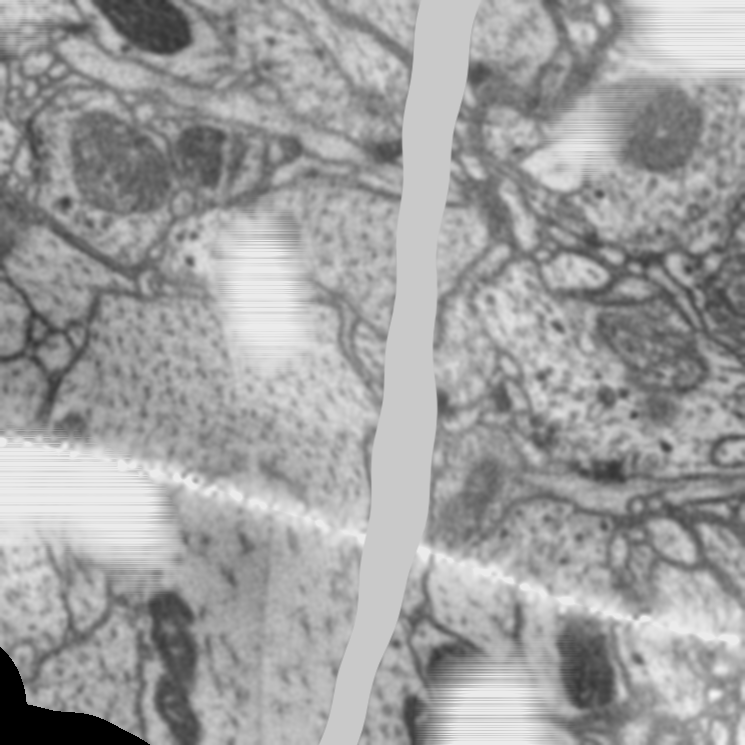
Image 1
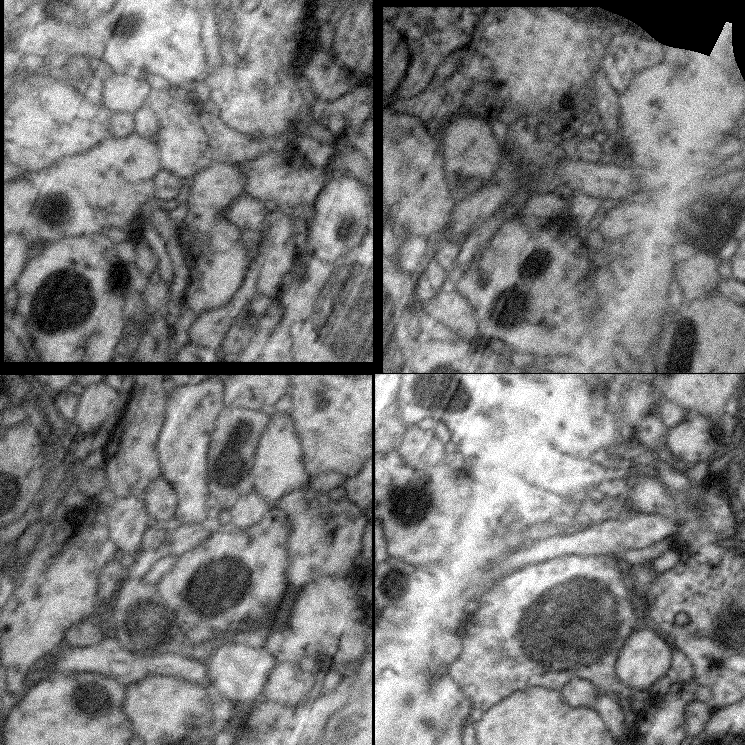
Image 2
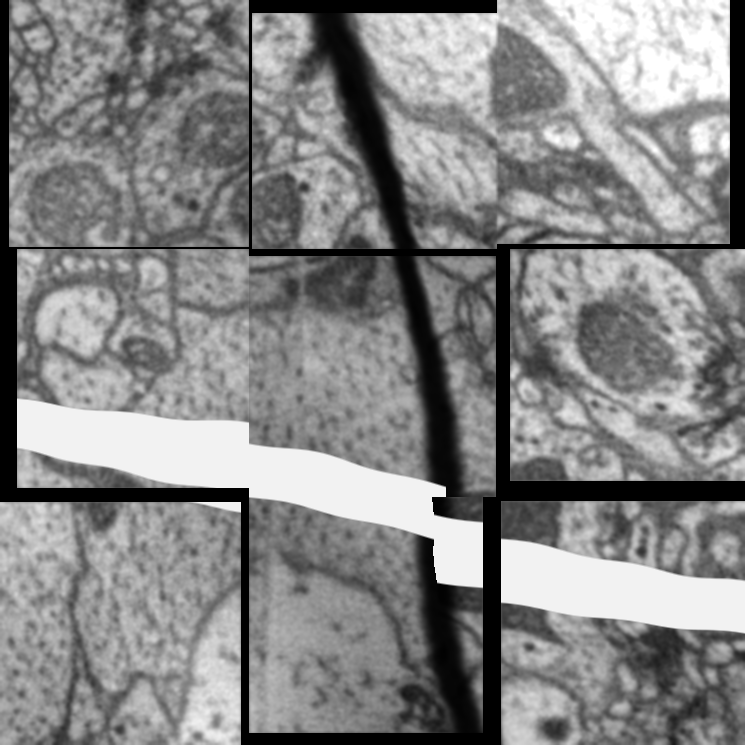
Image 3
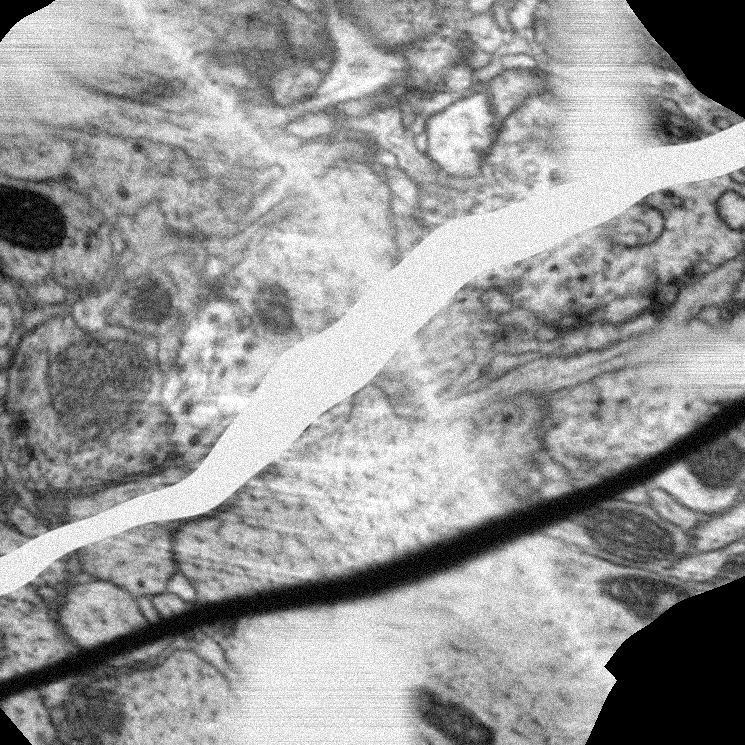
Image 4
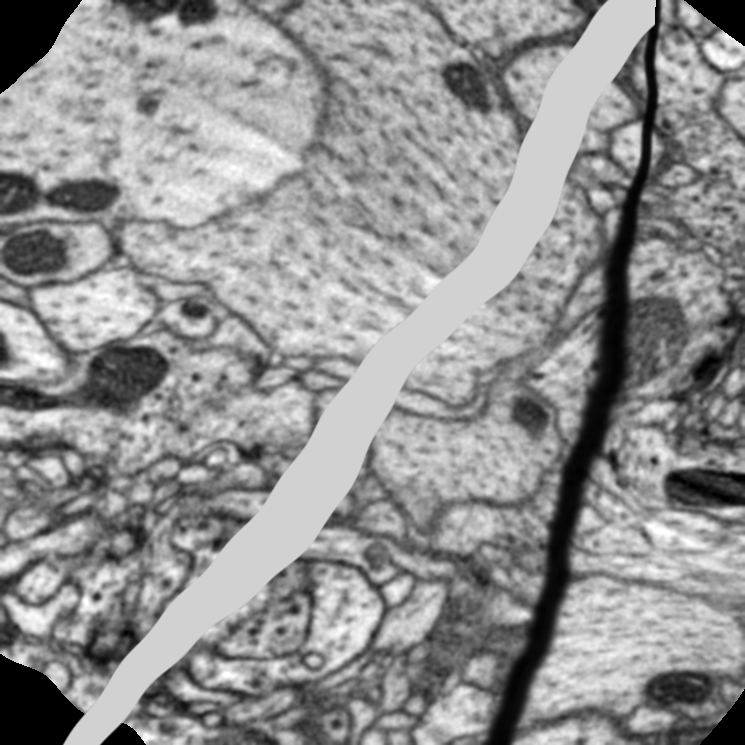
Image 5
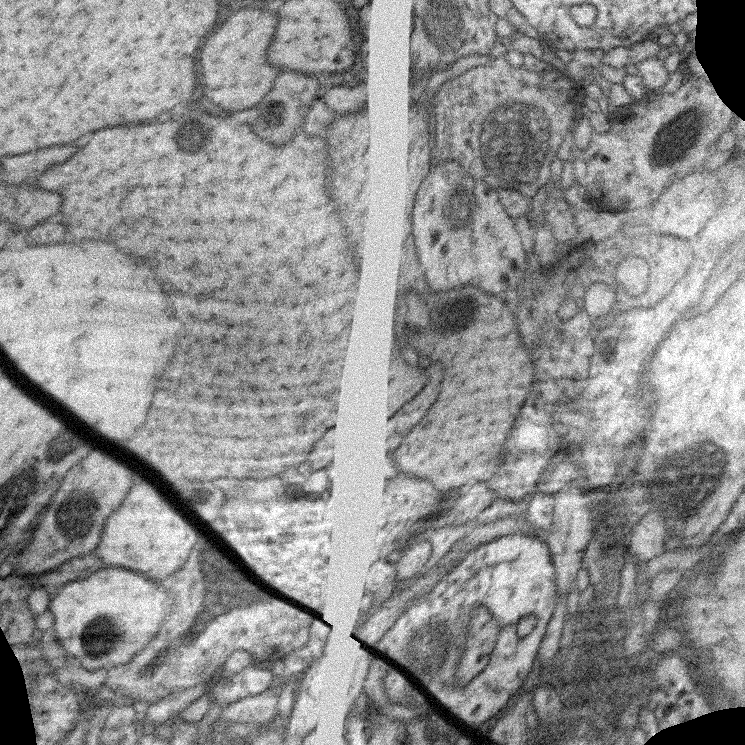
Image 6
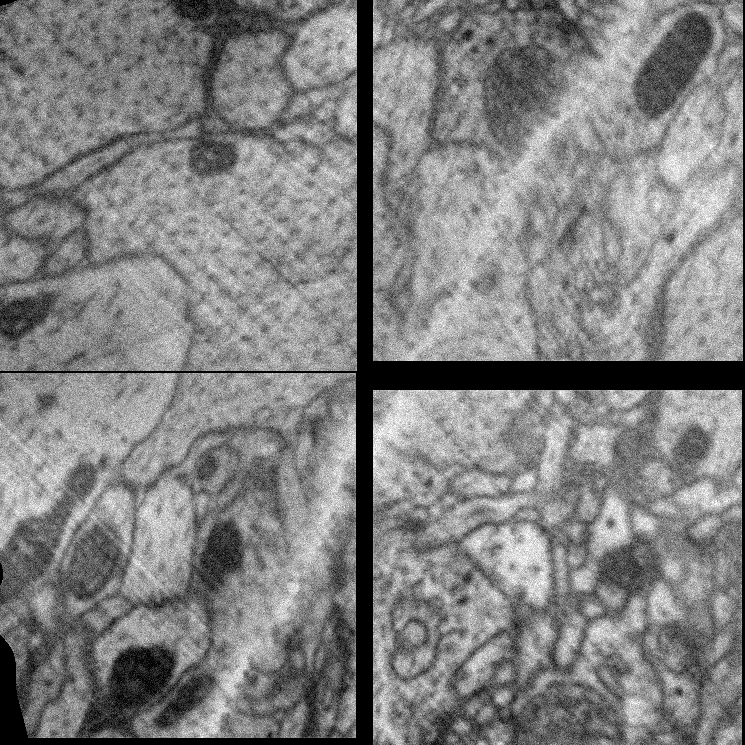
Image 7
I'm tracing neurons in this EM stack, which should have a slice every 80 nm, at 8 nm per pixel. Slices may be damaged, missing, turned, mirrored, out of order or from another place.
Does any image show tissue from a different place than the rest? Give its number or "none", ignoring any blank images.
2

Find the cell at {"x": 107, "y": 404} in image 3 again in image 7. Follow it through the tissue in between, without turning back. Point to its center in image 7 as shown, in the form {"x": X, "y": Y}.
{"x": 251, "y": 95}

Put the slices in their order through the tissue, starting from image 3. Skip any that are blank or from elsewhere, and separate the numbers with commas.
3, 6, 5, 7, 4, 1

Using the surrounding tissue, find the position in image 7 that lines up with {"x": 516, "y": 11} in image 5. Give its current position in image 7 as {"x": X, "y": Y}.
{"x": 170, "y": 70}

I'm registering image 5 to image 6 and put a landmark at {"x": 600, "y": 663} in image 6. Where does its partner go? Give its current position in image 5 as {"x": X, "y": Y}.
{"x": 325, "y": 742}

